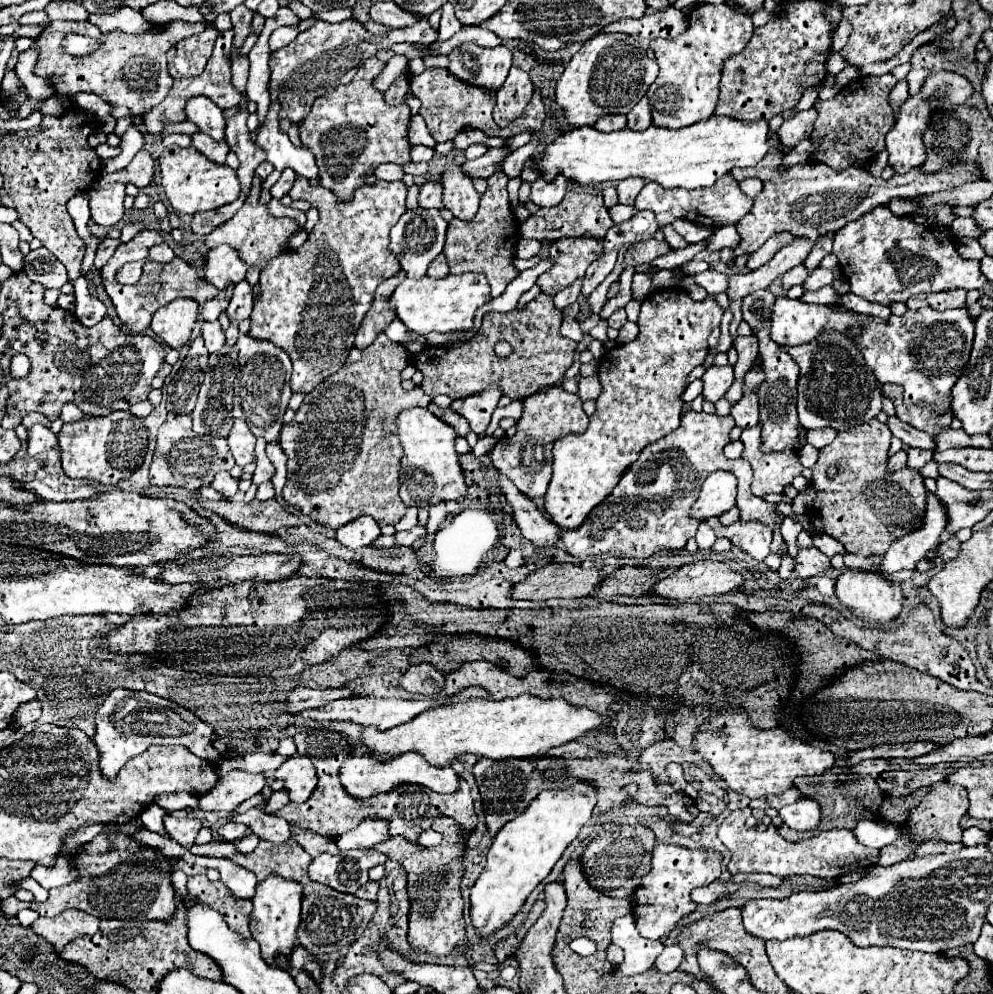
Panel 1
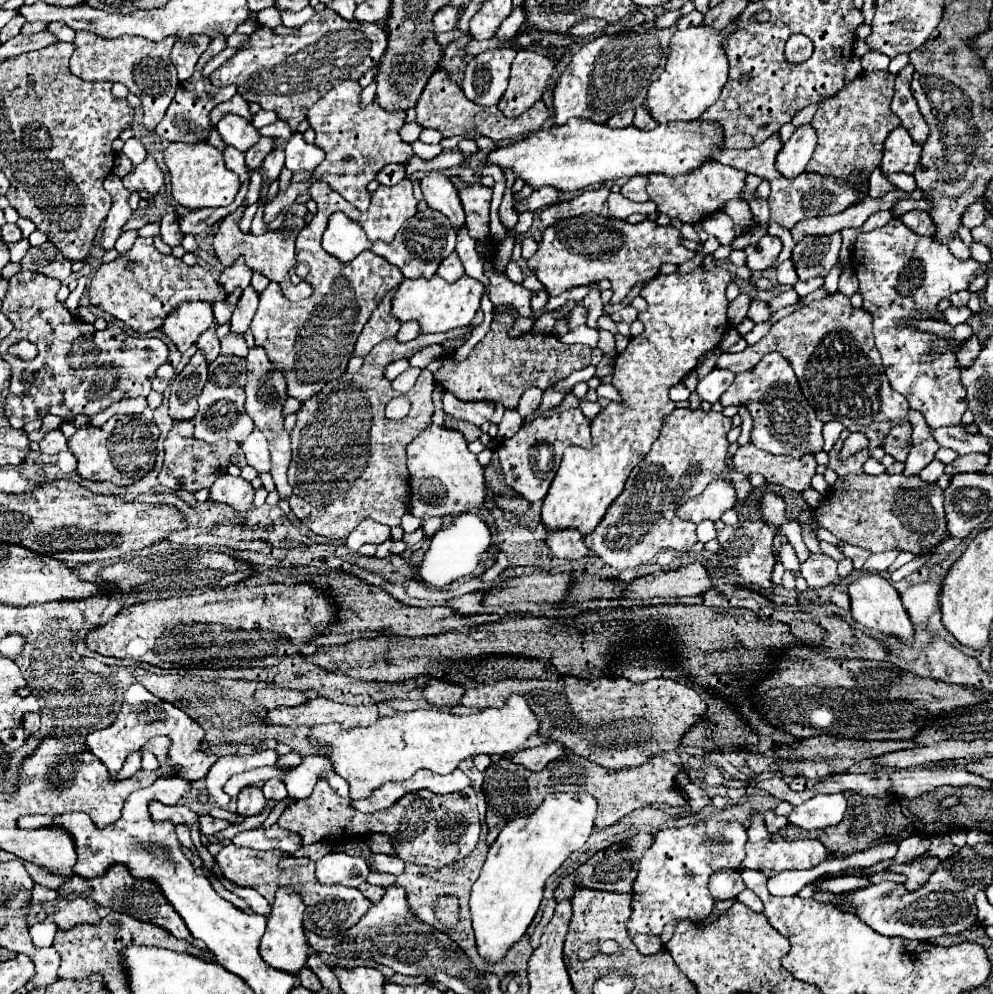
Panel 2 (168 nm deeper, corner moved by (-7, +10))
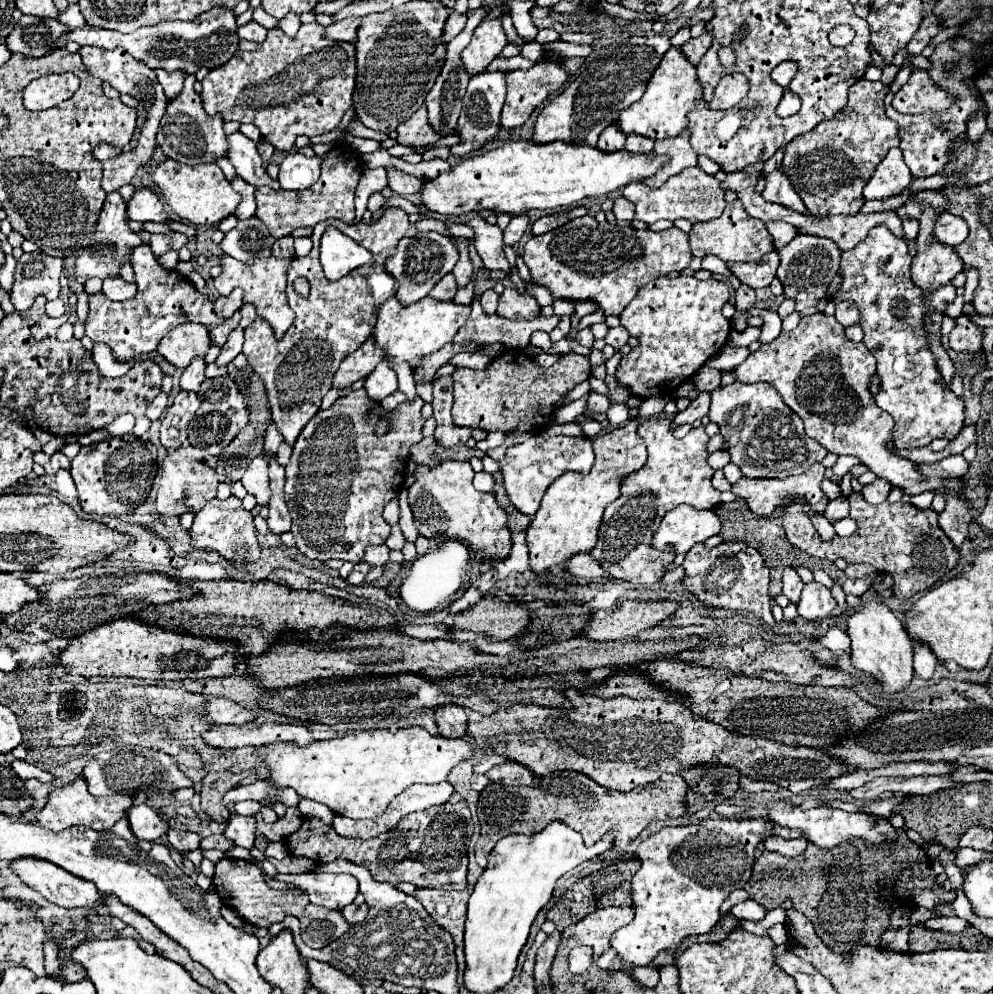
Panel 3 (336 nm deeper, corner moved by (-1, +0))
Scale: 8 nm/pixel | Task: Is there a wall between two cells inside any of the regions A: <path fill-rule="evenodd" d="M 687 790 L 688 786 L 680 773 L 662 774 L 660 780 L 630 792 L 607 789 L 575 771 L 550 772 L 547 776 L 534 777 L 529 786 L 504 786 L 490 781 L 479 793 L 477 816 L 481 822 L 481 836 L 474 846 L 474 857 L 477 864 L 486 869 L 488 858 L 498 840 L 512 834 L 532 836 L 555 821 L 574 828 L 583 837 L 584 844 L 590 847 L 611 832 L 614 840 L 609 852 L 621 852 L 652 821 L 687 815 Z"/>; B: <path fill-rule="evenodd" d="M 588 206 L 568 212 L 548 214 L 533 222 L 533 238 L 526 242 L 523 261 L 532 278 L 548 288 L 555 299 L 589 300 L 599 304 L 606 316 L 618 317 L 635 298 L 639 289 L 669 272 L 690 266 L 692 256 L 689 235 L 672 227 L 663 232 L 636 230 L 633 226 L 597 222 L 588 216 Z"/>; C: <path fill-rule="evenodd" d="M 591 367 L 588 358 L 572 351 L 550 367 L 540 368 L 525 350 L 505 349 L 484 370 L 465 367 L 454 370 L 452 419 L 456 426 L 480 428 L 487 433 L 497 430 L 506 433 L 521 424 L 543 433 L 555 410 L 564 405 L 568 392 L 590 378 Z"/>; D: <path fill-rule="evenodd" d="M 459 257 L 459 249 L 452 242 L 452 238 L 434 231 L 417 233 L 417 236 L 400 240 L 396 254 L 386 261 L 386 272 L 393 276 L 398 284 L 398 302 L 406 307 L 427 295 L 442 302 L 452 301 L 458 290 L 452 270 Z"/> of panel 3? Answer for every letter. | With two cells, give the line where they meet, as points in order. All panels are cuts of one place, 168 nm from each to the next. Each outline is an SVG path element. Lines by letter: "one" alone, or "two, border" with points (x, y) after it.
A: one
B: two, border (586, 215), (574, 217), (544, 233), (533, 235)
C: one
D: two, border (451, 273), (447, 273), (428, 292), (428, 295)

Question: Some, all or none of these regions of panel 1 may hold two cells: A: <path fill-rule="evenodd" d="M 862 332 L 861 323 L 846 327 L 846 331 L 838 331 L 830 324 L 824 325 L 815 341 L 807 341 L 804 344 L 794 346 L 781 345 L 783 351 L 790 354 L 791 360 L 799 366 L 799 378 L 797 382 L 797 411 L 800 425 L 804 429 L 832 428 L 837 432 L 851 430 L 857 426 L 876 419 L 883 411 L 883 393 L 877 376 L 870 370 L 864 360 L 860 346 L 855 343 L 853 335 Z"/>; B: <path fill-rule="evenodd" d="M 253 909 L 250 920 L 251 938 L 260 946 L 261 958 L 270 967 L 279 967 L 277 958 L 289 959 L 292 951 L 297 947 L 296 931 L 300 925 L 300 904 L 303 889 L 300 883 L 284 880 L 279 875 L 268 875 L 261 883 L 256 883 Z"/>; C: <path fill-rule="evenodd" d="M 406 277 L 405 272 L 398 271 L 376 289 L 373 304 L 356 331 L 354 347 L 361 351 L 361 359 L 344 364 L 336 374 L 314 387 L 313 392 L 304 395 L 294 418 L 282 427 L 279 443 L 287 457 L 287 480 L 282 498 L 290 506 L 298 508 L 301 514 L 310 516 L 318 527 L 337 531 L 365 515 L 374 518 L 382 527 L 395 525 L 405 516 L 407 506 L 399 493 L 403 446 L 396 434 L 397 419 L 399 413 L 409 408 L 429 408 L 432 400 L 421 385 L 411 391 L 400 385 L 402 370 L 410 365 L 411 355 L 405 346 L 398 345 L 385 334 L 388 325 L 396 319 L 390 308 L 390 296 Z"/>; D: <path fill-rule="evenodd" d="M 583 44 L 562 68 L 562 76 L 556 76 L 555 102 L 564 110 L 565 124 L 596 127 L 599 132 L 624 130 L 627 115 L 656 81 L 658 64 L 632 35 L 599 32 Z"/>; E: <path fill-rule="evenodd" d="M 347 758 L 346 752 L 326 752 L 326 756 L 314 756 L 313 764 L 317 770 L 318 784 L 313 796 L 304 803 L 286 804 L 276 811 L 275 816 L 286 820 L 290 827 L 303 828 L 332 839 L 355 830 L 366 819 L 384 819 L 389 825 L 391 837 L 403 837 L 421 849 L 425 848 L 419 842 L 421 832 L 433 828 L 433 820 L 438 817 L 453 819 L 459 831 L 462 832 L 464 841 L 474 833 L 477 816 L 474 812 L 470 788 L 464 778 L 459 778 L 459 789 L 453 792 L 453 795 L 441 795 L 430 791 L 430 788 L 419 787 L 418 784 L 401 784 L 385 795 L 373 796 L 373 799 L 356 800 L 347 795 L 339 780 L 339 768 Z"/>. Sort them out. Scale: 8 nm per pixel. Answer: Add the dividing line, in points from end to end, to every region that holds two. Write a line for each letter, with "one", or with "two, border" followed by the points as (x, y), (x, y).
A: one
B: one
C: two, border (384, 332), (372, 342), (361, 351)
D: two, border (626, 115), (604, 115), (594, 124), (595, 126)
E: one

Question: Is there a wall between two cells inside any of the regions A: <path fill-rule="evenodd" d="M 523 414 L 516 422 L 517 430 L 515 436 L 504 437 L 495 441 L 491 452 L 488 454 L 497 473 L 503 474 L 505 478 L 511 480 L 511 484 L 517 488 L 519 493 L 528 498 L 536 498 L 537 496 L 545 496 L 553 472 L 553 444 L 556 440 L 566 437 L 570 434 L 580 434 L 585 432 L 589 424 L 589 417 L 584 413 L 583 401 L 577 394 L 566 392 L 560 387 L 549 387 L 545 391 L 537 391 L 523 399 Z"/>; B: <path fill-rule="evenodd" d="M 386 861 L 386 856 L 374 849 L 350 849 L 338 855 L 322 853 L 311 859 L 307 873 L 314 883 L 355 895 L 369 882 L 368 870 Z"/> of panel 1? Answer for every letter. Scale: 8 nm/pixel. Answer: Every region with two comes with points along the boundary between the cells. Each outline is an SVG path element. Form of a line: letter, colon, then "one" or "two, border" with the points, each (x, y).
A: one
B: one

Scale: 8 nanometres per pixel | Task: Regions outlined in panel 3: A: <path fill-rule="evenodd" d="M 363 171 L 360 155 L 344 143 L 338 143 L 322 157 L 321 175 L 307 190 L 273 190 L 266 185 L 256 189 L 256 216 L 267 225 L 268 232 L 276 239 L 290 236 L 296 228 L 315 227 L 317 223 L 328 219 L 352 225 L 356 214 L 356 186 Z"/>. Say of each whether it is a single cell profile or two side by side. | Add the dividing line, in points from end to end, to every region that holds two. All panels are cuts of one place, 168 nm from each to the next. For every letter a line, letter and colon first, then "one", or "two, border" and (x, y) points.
A: one

